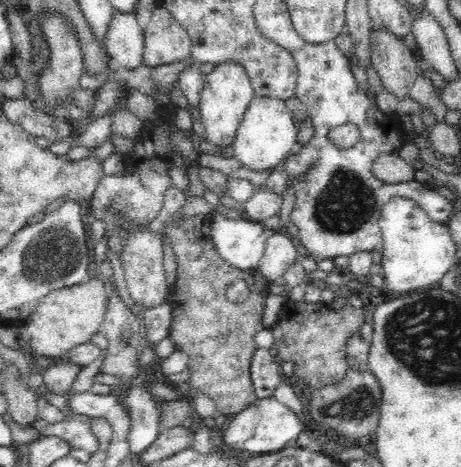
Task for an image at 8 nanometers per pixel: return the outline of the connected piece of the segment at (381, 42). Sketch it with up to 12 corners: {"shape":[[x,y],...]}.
{"shape":[[370,30],[384,90],[410,96],[418,71],[403,38]]}

